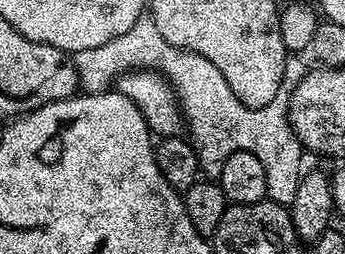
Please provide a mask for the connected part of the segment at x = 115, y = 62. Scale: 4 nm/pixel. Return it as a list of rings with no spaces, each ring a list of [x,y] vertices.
[[[149,16],[139,18],[137,24],[133,24],[129,32],[125,32],[125,36],[117,36],[117,40],[101,44],[101,48],[85,48],[76,50],[73,54],[80,85],[88,94],[108,93],[120,74],[132,70],[149,70],[162,74],[175,90],[202,173],[208,179],[218,179],[225,160],[229,160],[233,152],[253,152],[253,156],[257,156],[257,160],[261,160],[261,165],[265,167],[267,198],[285,207],[290,207],[293,196],[297,196],[301,171],[304,169],[305,151],[291,126],[291,119],[287,117],[288,96],[309,72],[309,66],[299,58],[302,57],[288,57],[283,73],[282,92],[268,106],[249,108],[241,104],[237,96],[233,96],[233,88],[229,88],[225,76],[221,76],[221,68],[217,68],[213,60],[205,60],[205,56],[197,52],[178,50],[173,44],[169,44]]]

